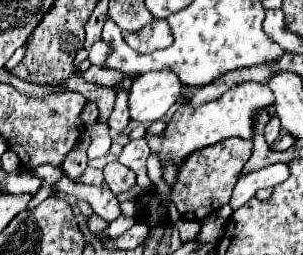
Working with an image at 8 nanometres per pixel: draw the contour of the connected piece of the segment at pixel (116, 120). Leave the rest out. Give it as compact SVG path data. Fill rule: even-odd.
M128 91L118 93L118 97L116 97L116 105L114 105L114 111L112 111L110 119L108 119L110 129L120 131L120 133L128 127L128 121L130 121L130 117L128 117L128 107L126 107L126 99L128 99Z

